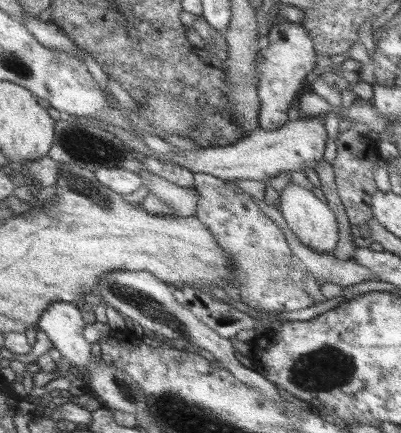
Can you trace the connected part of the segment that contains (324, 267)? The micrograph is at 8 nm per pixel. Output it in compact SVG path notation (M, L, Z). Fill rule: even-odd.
M255 200L257 206L270 218L284 234L290 250L290 256L297 258L309 270L310 276L319 282L331 282L342 289L351 284L366 280L374 280L370 272L359 266L352 258L337 260L331 252L313 252L305 244L299 242L297 237L287 228L282 216L265 201Z

